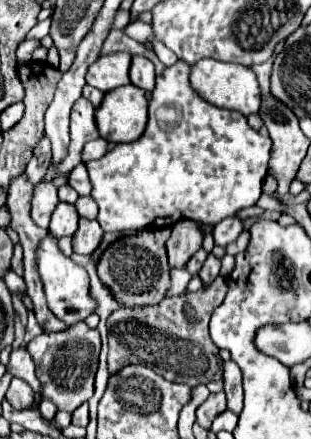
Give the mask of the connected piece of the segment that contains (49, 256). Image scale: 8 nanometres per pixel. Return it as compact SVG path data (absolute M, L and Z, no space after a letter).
M47 234L37 250L37 272L39 278L43 282L43 290L45 290L45 298L47 298L47 306L49 310L67 326L85 320L89 314L95 312L97 308L97 300L91 296L91 284L89 284L89 274L83 266L75 264L71 258L67 258L57 244L57 238L53 234Z

